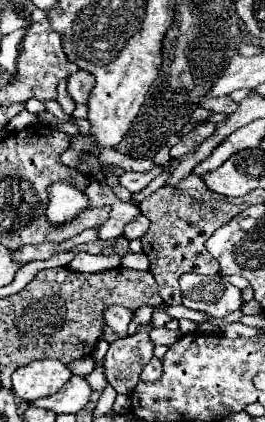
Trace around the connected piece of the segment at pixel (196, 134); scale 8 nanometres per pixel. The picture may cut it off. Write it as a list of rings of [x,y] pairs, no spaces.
[[[206,122],[206,124],[196,126],[196,128],[194,128],[190,134],[186,134],[176,146],[172,146],[172,150],[170,150],[172,158],[180,158],[182,154],[194,152],[194,150],[196,150],[206,138],[210,138],[214,132],[216,132],[216,124],[212,124],[212,122]]]

